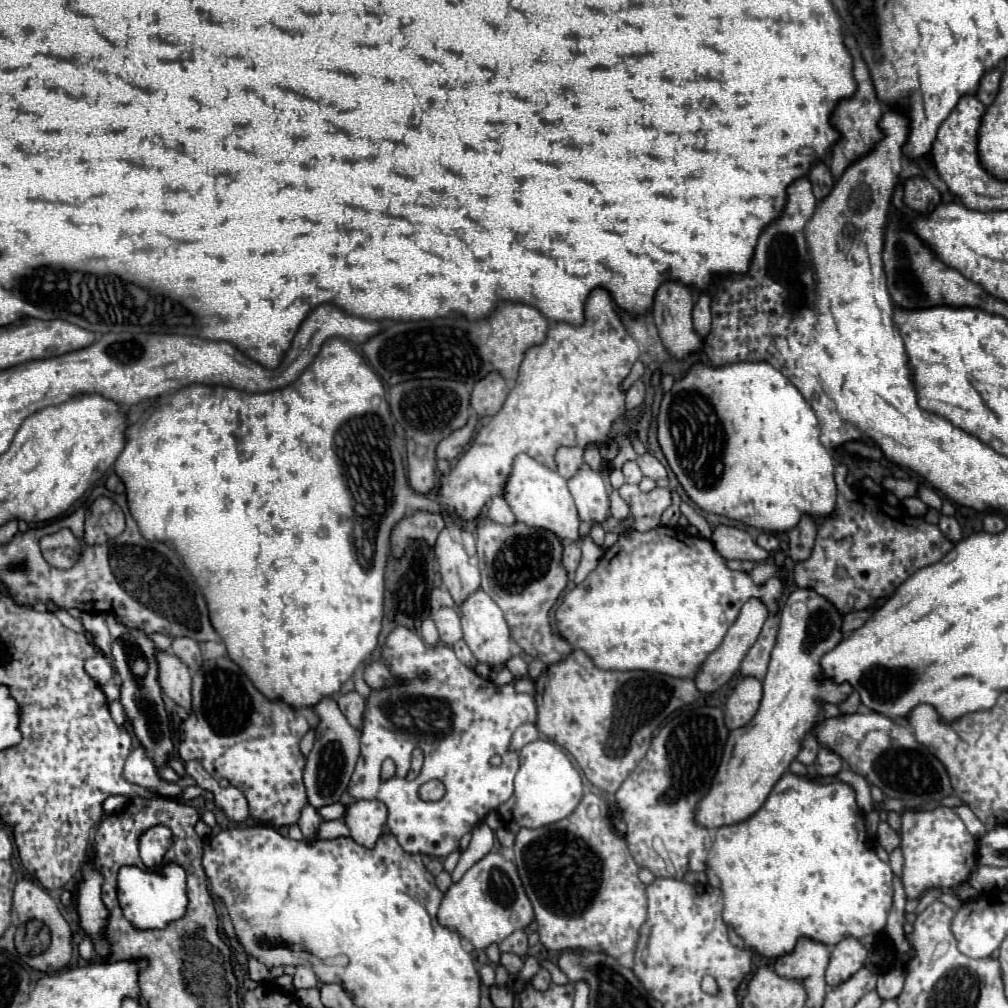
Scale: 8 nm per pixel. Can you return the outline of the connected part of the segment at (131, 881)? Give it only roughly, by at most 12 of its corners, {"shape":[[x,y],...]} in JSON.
{"shape":[[123,867],[119,903],[139,929],[187,913],[185,871]]}

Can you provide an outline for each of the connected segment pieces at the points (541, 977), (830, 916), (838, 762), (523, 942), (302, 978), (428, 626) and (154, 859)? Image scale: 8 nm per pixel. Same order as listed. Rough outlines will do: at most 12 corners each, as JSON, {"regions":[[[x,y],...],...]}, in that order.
{"regions":[[[545,967],[533,977],[531,985],[545,991],[551,985],[551,975]],[[787,771],[717,829],[729,941],[883,931],[855,789]],[[821,747],[815,761],[817,775],[837,775],[843,759]],[[519,929],[499,943],[501,953],[524,956],[528,935]],[[297,967],[295,987],[317,987],[317,977],[311,967]],[[431,617],[421,623],[425,643],[439,643],[439,635]],[[169,827],[141,833],[139,855],[145,867],[163,863],[173,842]]]}

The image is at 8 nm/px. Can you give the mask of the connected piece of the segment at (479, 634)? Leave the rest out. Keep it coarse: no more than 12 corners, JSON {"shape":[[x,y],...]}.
{"shape":[[477,589],[461,605],[475,659],[505,667],[511,633],[497,603]]}

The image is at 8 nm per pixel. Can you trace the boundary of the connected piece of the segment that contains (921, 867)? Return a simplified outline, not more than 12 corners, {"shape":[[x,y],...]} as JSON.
{"shape":[[943,805],[901,815],[907,899],[965,883],[977,839]]}

